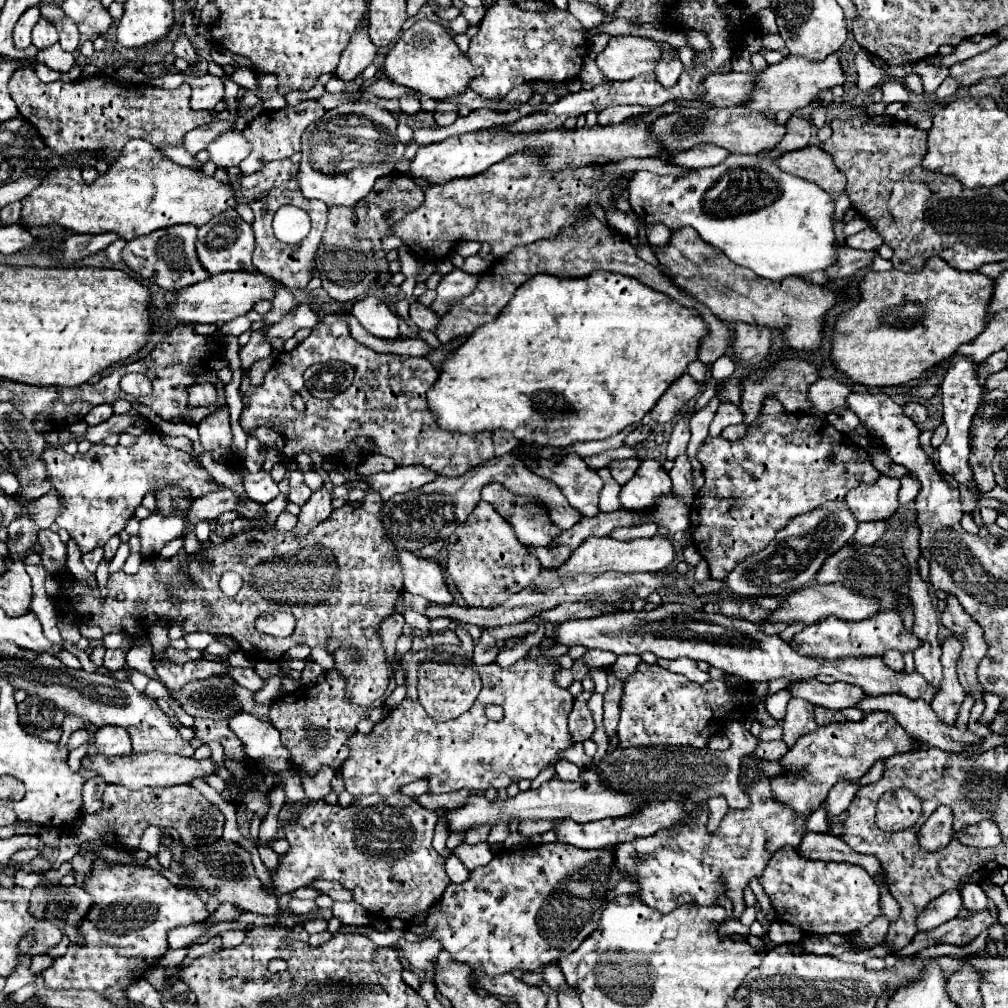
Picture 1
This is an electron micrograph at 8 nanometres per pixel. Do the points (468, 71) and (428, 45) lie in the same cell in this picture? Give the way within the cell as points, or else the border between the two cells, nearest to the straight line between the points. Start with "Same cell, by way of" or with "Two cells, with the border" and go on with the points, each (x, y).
Same cell, by way of (443, 70)

